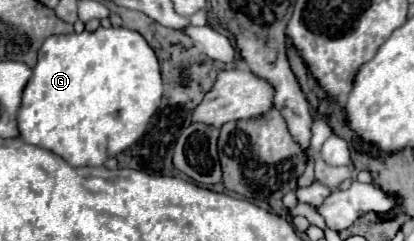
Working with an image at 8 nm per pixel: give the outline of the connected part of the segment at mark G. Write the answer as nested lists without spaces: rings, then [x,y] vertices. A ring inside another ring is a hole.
[[[98,28],[96,32],[50,36],[38,50],[38,64],[24,88],[16,114],[20,138],[46,148],[72,166],[102,166],[108,158],[130,148],[142,134],[162,98],[160,68],[154,50],[134,30]]]

